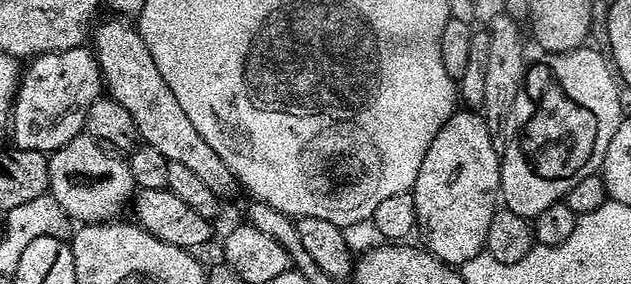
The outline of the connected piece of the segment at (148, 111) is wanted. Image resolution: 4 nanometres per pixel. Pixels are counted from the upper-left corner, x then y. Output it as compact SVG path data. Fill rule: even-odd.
M111 17L108 23L103 23L99 28L96 26L93 31L93 50L95 59L99 62L99 71L103 74L103 85L106 94L113 101L117 101L133 117L138 138L143 143L153 145L153 149L165 153L168 163L177 161L185 165L192 173L207 186L213 189L213 193L219 196L220 200L227 201L230 195L240 194L239 180L213 153L209 141L193 129L193 121L185 117L185 109L181 109L181 101L173 97L173 89L165 85L165 77L161 77L157 70L157 61L149 53L149 45L139 35L130 22L119 17Z

